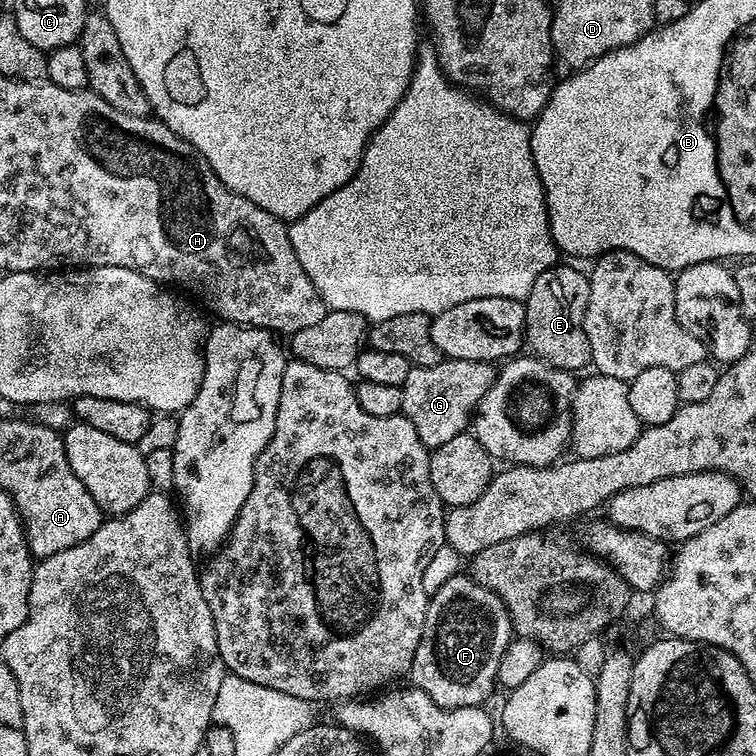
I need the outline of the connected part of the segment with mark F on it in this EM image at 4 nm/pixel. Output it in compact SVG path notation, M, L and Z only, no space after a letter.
M457 574L450 578L450 582L431 593L422 630L422 642L418 642L418 650L414 654L411 683L430 694L430 698L434 698L434 702L438 702L438 706L443 708L481 707L484 700L497 691L498 662L502 662L502 654L512 639L512 619L502 597L473 580L471 575Z

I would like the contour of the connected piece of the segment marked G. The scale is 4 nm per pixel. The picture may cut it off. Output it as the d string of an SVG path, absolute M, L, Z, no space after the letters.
M442 358L438 366L413 366L402 388L402 414L414 422L418 438L429 449L443 446L450 438L469 431L480 399L496 381L497 369L486 360L449 360Z

